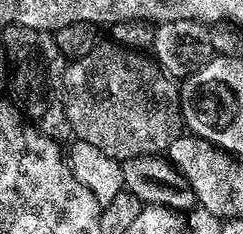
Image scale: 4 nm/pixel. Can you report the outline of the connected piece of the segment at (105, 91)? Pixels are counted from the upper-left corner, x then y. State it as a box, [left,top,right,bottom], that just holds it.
[65,42,183,161]

